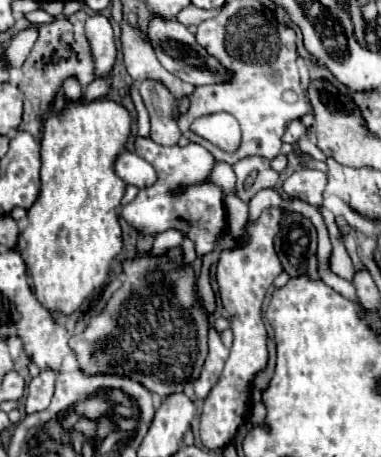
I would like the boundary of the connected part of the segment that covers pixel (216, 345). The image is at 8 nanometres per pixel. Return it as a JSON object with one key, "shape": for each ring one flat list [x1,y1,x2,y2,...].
{"shape":[[211,327,209,329,209,357,207,357,207,361,203,365,201,377,193,383,197,399,201,399,201,401,207,399,209,391,217,385,219,375,223,371,223,365,227,361,227,355,229,355,229,349,219,339,219,333,215,333,215,329]]}

